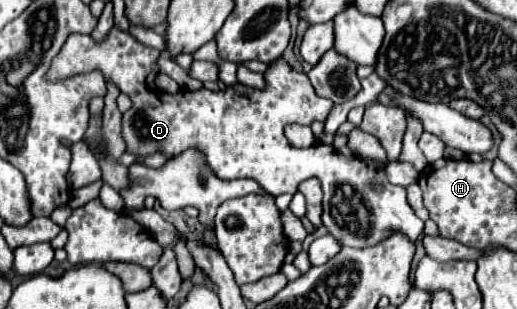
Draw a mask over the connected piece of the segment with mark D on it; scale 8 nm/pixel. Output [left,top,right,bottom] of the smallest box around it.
[45,25,423,249]

